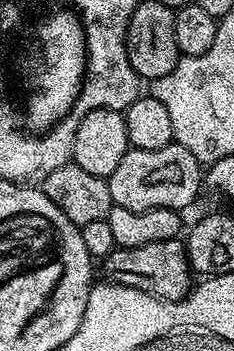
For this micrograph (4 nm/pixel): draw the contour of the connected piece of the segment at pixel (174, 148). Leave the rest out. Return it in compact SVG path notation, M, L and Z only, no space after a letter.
M173 142L166 149L131 148L118 161L118 169L107 178L113 204L122 209L170 209L183 212L202 191L202 163L182 144Z

